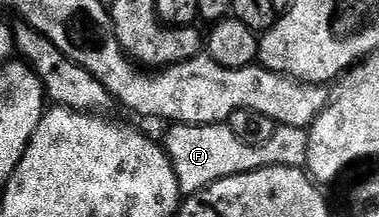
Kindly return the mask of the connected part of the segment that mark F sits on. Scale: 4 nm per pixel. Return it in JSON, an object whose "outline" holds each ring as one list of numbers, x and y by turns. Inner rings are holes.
{"outline":[[176,124,168,127,165,151,177,174,180,193,190,194,207,188,213,182,259,168,303,168,307,163,308,129,293,126,276,127,265,146,249,146,222,124]]}

